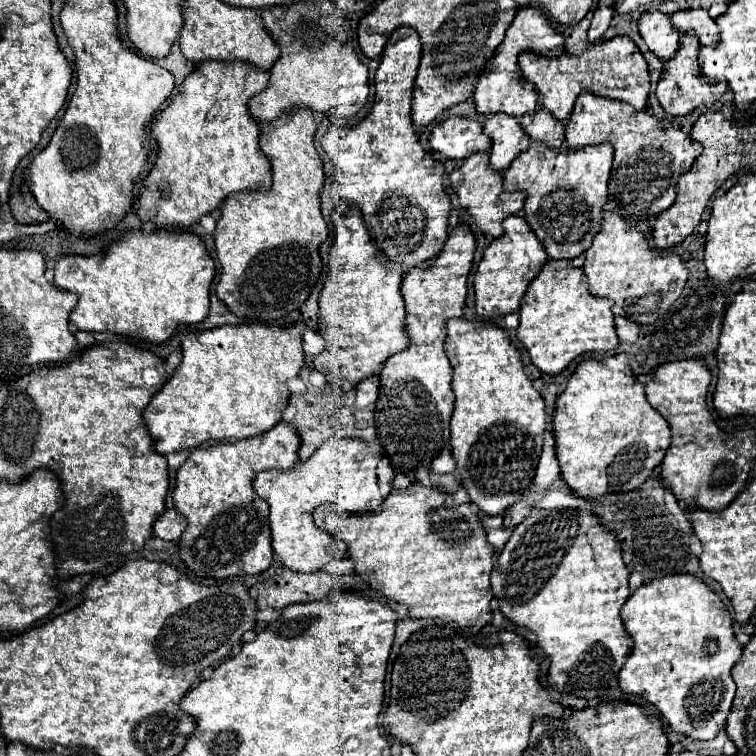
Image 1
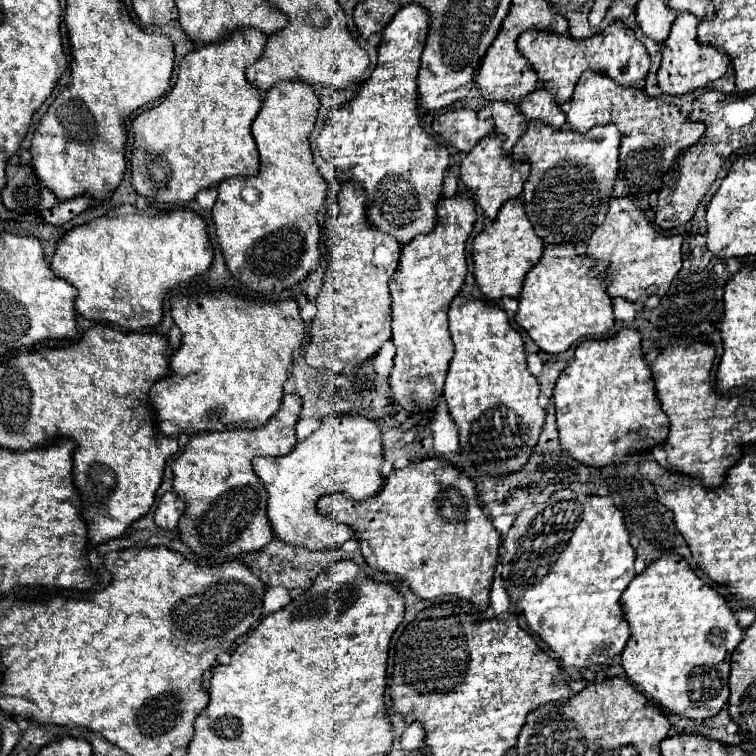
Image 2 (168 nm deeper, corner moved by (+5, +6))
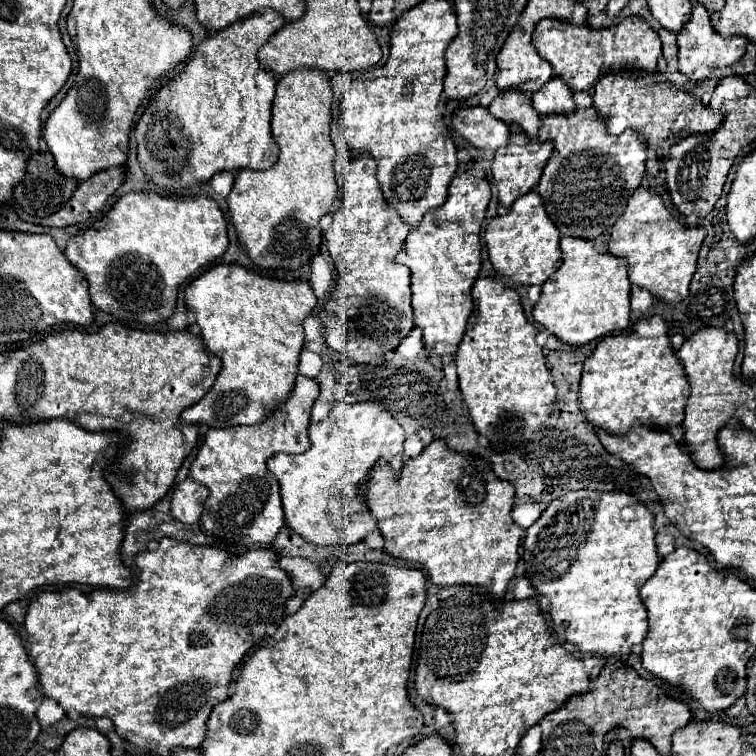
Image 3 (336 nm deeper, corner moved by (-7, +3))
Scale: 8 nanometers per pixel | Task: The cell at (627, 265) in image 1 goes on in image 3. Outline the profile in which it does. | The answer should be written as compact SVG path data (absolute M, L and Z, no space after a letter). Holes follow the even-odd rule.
M638 187L626 205L626 211L612 227L610 253L628 261L628 277L632 285L648 289L658 299L674 305L688 295L688 285L696 271L694 265L704 237L706 231L702 227L674 221L656 191Z

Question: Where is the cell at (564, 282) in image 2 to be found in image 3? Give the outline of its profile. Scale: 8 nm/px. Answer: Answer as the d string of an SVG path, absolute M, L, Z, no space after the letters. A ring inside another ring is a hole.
M562 237L562 265L542 285L534 319L568 345L584 345L596 337L624 331L630 325L630 281L624 259L598 253L592 241Z

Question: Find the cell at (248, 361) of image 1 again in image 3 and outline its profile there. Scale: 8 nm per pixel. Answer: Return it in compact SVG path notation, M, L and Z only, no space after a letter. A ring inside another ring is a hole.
M220 263L220 265L214 265L210 267L208 271L204 271L202 275L198 275L188 287L186 287L186 295L184 295L184 301L186 301L186 307L196 311L196 323L200 325L202 329L202 339L204 339L204 345L208 347L208 351L216 353L220 359L222 359L222 371L218 373L216 377L216 383L212 385L212 389L192 407L184 409L180 419L186 421L186 423L204 423L208 427L234 427L234 425L254 425L254 423L260 423L270 411L274 411L276 405L284 403L284 399L290 395L292 391L292 385L294 385L294 379L298 375L298 355L300 355L300 349L304 347L304 319L310 315L310 311L316 307L316 295L312 291L312 287L308 285L308 281L282 281L282 279L272 279L272 277L264 277L264 275L258 275L254 273L252 269L246 269L242 265L236 265L236 263Z

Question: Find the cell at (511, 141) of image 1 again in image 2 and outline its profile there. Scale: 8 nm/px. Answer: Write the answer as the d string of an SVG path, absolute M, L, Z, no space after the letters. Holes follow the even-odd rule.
M490 102L478 112L478 116L494 120L496 132L502 132L504 136L502 148L506 154L512 150L512 146L524 134L526 128L526 118L520 114L518 106L510 102Z

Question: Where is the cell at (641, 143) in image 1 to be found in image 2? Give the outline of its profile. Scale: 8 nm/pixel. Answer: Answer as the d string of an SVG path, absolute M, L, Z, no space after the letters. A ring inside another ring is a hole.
M588 70L580 76L574 96L570 100L570 110L566 112L568 128L586 134L598 124L616 124L624 134L620 142L620 170L618 176L626 182L630 194L628 198L648 200L652 194L660 192L664 174L678 164L678 158L704 136L704 124L690 122L674 104L658 102L646 96L640 88L624 88L604 74Z

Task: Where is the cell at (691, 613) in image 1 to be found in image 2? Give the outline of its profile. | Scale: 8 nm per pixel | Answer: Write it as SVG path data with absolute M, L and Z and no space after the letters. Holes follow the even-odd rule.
M670 554L658 558L642 574L634 576L620 602L624 608L624 618L630 626L630 640L622 650L622 668L628 680L638 684L650 698L680 718L702 722L716 716L728 702L730 656L742 640L742 628L738 626L738 620L726 600L698 578L682 556Z

